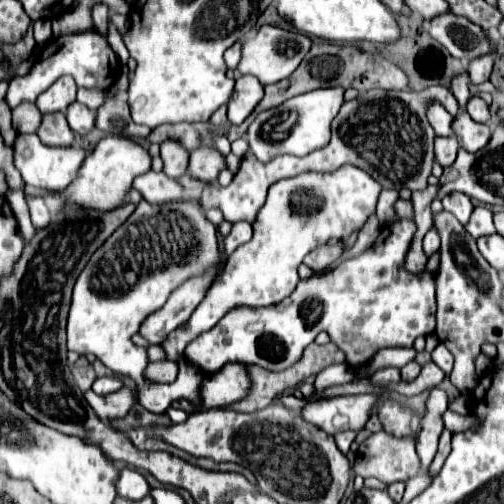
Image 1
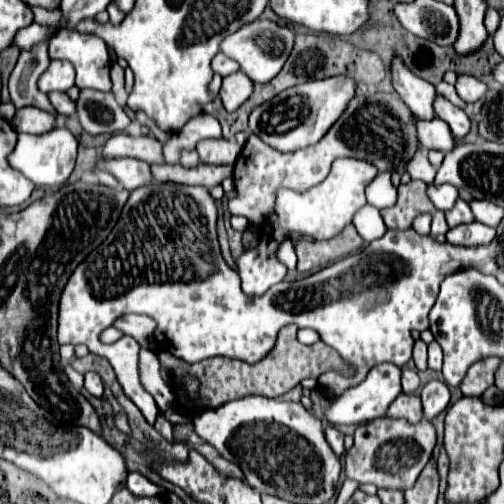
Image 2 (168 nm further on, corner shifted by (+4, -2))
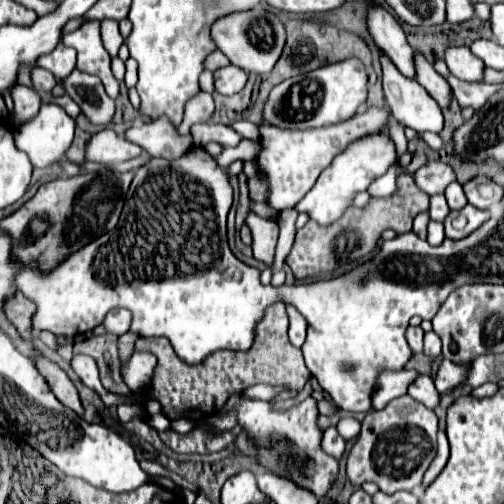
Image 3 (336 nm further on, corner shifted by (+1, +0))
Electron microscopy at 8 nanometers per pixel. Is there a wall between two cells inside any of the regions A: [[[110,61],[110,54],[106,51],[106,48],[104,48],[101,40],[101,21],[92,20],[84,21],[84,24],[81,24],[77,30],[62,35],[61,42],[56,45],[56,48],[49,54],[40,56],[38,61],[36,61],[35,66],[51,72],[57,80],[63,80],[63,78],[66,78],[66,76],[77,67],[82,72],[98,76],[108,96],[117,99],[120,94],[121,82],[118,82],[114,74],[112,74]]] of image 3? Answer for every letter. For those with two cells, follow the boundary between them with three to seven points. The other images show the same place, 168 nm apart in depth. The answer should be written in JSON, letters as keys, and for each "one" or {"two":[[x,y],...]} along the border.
{"A":{"two":[[61,41],[75,50],[77,66]]}}

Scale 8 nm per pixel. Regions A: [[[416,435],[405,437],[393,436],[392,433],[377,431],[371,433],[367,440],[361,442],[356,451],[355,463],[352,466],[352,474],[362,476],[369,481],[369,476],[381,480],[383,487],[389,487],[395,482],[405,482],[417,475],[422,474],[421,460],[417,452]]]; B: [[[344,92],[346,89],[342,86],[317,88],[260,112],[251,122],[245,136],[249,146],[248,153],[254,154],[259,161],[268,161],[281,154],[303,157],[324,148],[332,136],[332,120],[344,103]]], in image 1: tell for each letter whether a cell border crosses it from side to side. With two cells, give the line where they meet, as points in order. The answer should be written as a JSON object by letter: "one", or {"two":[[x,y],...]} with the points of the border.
{"A":"one","B":"one"}

